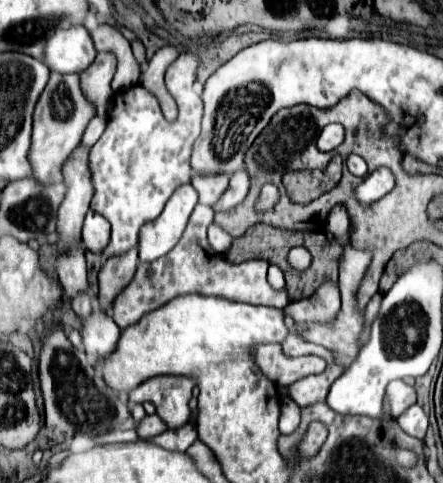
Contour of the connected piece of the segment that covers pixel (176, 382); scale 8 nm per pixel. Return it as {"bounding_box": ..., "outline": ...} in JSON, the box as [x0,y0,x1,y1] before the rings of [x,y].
{"bounding_box":[129,377,195,429],"outline":[[[151,377],[129,393],[129,403],[139,405],[151,401],[157,407],[157,415],[167,423],[167,427],[177,429],[191,417],[187,403],[191,399],[193,387],[195,381],[191,381],[189,377]]]}

